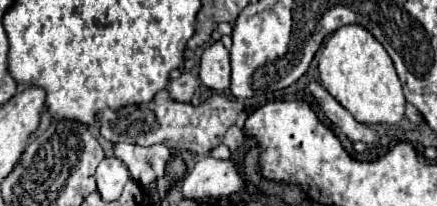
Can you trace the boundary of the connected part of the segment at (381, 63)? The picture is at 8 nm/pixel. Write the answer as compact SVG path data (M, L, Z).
M361 25L339 27L319 55L321 85L365 125L397 125L405 115L405 97L393 61L383 45Z

